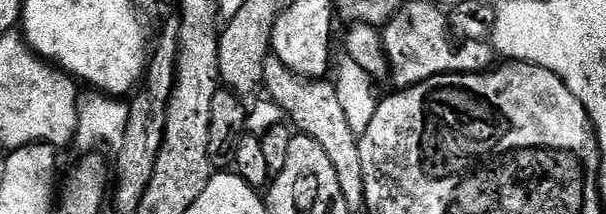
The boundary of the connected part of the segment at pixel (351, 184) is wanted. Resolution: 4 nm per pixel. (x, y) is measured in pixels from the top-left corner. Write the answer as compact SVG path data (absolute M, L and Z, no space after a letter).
M281 68L281 71L268 71L264 80L264 87L268 97L287 107L290 121L302 135L311 136L325 145L325 152L333 158L333 164L337 169L341 186L348 197L356 198L363 192L365 184L363 180L363 160L357 144L356 129L348 118L337 84L329 82L327 78L310 78L300 76L289 68Z

